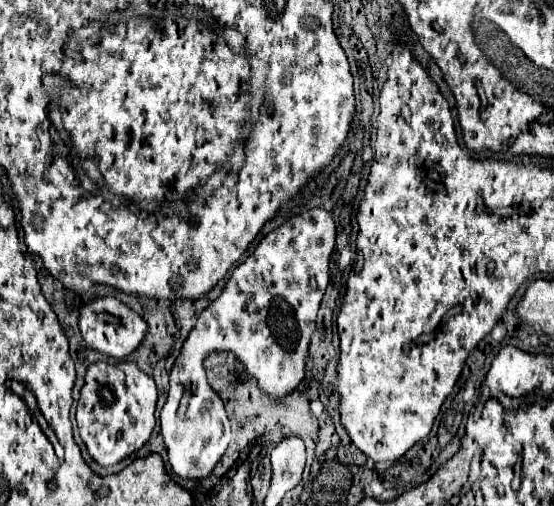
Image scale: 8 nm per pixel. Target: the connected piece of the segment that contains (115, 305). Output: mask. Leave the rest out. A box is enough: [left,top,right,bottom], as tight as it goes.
[78,297,148,361]

